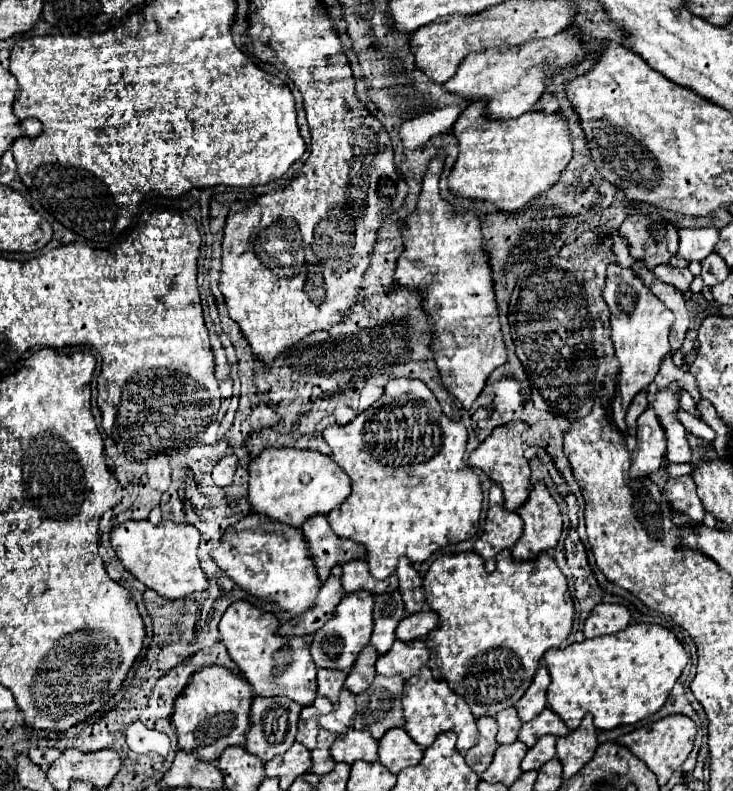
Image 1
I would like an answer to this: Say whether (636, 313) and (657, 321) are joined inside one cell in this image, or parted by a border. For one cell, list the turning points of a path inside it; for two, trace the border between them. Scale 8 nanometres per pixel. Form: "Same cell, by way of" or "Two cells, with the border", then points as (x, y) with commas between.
Same cell, by way of (646, 319)

